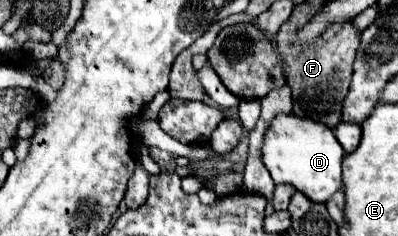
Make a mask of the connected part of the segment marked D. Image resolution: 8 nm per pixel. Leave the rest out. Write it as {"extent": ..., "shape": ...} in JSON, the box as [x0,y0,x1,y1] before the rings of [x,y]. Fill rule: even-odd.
{"extent":[262,114,344,204],"shape":[[[294,114],[276,116],[264,136],[262,160],[272,174],[272,180],[276,184],[294,186],[318,204],[328,202],[330,196],[344,188],[340,172],[342,158],[344,150],[328,126],[320,126],[320,122],[312,122],[306,118],[296,118]]]}

